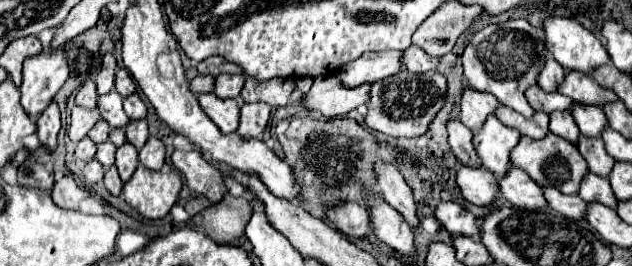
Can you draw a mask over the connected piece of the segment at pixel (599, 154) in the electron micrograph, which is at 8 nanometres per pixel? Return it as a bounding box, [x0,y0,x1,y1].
[577,135,615,177]

